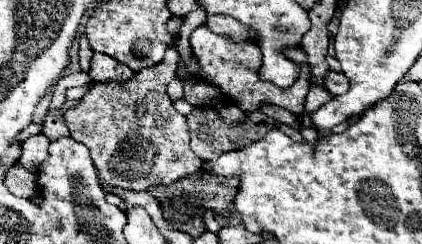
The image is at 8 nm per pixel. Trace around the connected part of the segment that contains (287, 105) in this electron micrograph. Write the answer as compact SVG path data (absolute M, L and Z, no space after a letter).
M201 25L199 29L195 29L189 37L193 53L199 61L199 71L197 77L219 87L219 91L227 97L231 97L231 101L243 111L257 111L261 105L277 105L283 107L287 111L291 111L295 117L303 115L303 107L305 107L305 97L307 91L311 87L311 75L307 69L307 55L301 47L291 47L291 49L283 49L283 55L289 61L295 61L295 65L299 67L299 77L293 83L293 87L281 89L273 83L261 81L259 79L259 67L261 67L261 51L255 43L231 43L219 35L215 35L213 31L209 31L205 25Z

